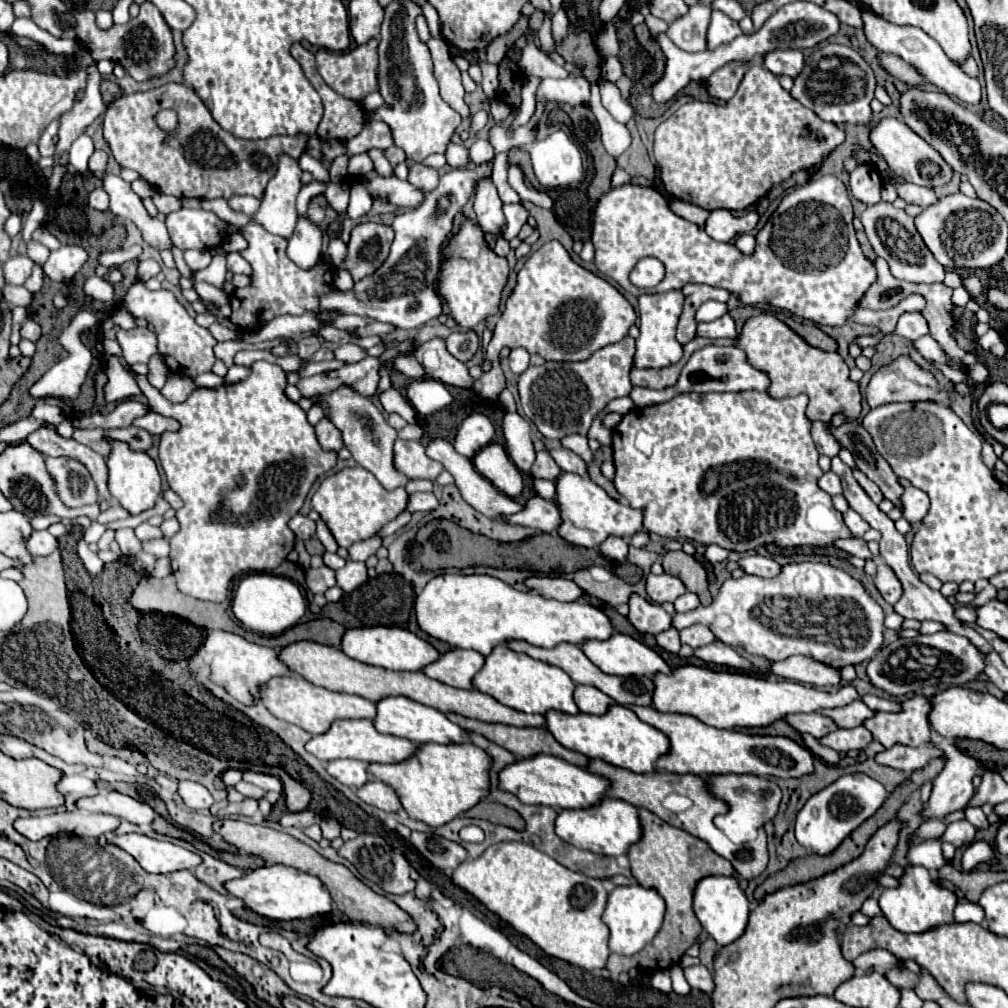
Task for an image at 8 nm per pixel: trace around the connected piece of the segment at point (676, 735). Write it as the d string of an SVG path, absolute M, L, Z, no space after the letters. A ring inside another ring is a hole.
M653 705L629 707L641 721L663 731L671 739L671 755L659 759L659 771L663 773L691 773L691 775L711 775L711 773L751 773L759 777L801 777L813 771L813 753L787 737L771 735L747 735L741 731L717 729L701 723L691 715L667 715L659 713Z

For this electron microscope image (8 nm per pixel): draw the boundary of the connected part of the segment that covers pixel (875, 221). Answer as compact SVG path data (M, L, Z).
M879 201L877 205L871 205L863 211L861 223L875 253L889 263L889 269L897 279L911 283L941 283L945 279L945 269L933 259L931 251L925 247L921 235L915 229L913 217L909 217L903 209L895 209L891 203Z

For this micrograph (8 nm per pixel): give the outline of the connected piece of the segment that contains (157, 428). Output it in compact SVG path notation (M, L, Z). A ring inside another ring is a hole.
M147 411L143 417L137 417L133 421L133 425L139 429L145 429L151 435L161 435L165 431L177 431L179 429L179 423L175 419L163 417L163 415L153 413L153 411Z

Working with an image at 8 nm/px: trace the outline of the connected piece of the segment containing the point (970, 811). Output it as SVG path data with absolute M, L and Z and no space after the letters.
M965 807L963 813L965 813L965 819L967 819L971 825L975 825L977 829L985 829L985 827L989 827L987 817L985 817L985 813L983 813L979 807Z

